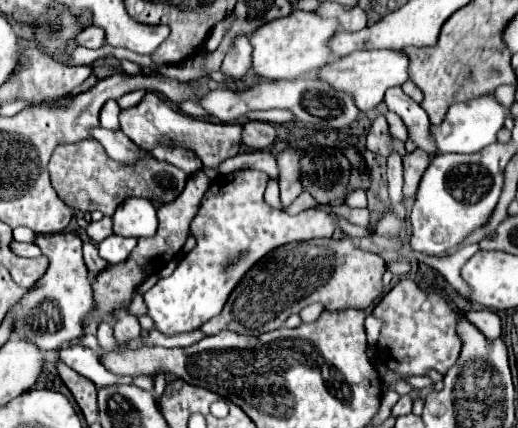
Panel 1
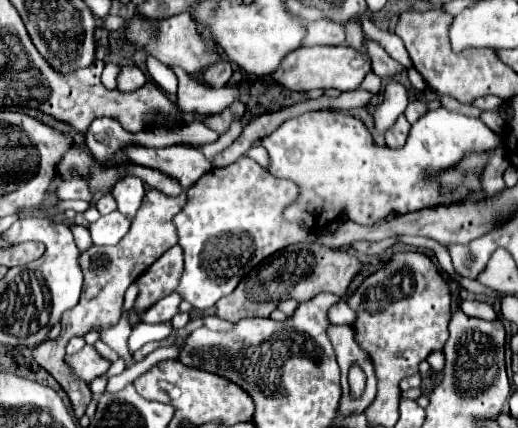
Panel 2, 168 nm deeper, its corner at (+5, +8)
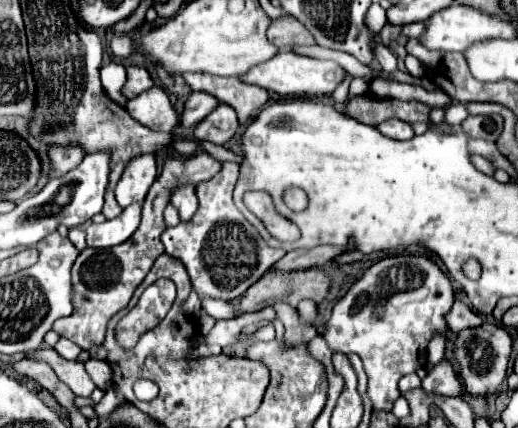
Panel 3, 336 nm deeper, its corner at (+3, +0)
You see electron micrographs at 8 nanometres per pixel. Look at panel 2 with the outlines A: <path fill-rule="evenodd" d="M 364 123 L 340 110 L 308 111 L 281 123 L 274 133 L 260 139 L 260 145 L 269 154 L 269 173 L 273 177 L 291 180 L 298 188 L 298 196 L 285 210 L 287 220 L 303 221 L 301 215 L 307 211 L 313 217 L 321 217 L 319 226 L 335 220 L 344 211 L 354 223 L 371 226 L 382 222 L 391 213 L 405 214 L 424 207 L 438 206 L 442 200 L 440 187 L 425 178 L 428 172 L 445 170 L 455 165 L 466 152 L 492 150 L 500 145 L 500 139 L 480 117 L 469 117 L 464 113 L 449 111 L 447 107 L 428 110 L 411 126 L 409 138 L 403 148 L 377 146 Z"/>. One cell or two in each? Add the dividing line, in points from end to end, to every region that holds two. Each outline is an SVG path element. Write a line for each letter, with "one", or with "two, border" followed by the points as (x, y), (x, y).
A: one

